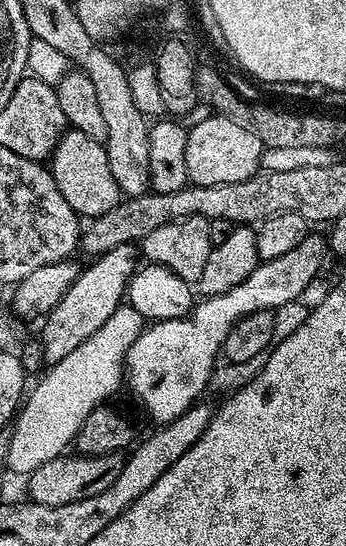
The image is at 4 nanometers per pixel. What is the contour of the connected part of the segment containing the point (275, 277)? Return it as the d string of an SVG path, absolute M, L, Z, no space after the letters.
M310 233L290 253L282 257L274 257L261 262L259 267L242 281L242 285L236 285L224 295L210 295L201 298L192 308L192 313L184 319L171 319L161 323L152 323L145 326L140 336L134 341L134 345L128 350L126 364L126 387L136 394L136 399L148 410L148 415L153 419L153 424L163 425L178 418L192 408L193 403L201 398L200 395L208 387L212 379L212 370L216 367L216 358L222 355L222 348L228 332L239 319L245 319L250 313L259 311L275 312L276 307L284 307L287 303L295 304L299 300L302 289L310 285L321 274L324 267L324 258L329 258L330 248L323 234Z

